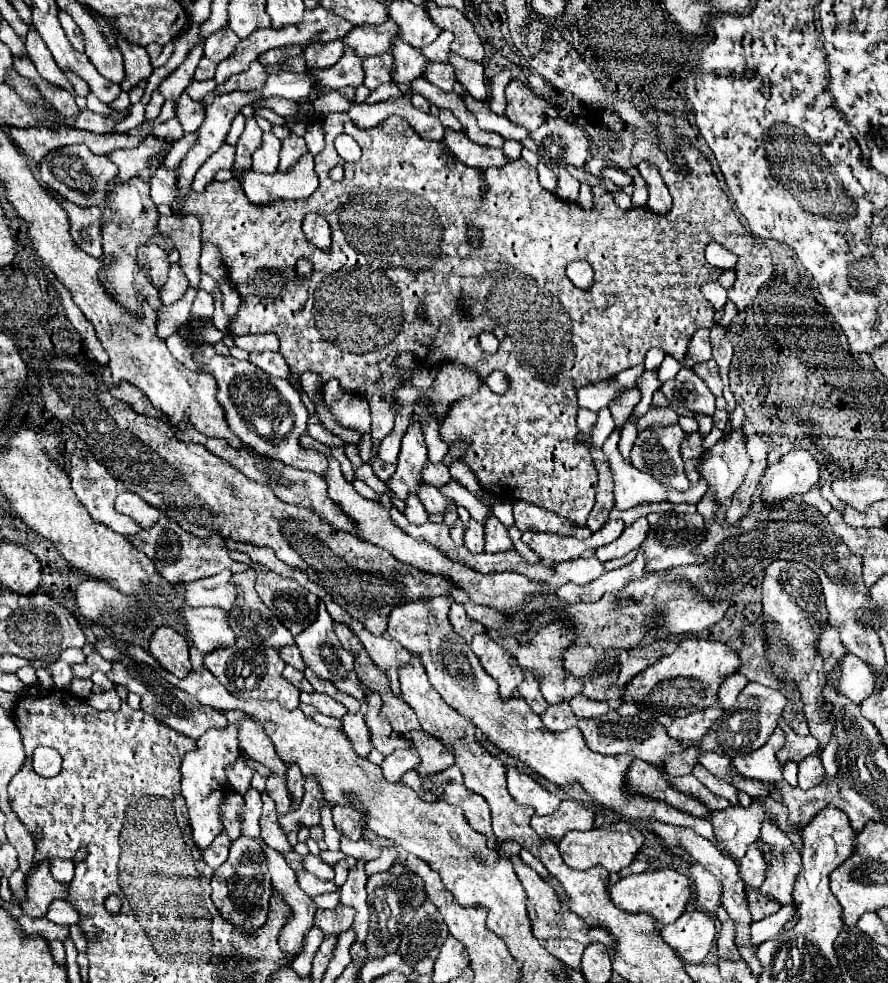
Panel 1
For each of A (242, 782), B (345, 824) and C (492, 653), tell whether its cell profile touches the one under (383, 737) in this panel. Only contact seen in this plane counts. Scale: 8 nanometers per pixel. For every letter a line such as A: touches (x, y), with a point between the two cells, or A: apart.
A: apart
B: apart
C: apart

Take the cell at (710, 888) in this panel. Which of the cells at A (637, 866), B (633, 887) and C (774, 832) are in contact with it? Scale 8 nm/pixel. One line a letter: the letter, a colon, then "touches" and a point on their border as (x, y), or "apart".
A: apart
B: touches (692, 887)
C: apart

